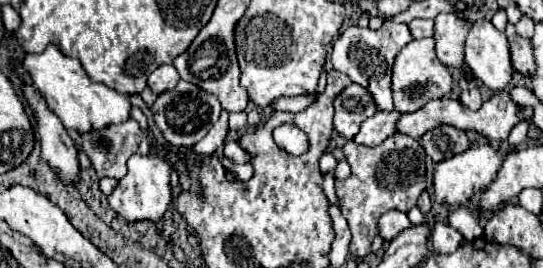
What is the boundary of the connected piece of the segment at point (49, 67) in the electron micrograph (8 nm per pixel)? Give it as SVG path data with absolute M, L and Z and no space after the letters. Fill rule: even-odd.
M49 44L45 52L41 54L25 54L21 60L21 66L31 76L33 86L45 100L47 108L57 114L67 130L77 132L89 132L91 128L105 128L109 124L119 124L129 118L131 104L125 94L113 92L105 84L93 84L85 70L81 68L81 62L69 56L63 56L57 44Z

